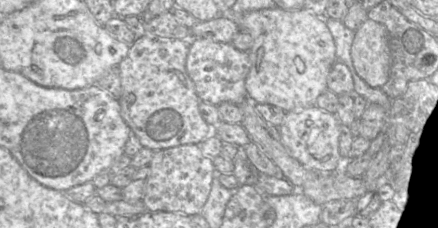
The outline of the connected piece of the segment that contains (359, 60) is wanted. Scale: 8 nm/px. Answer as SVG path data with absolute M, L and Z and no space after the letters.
M367 19L355 31L351 58L358 75L373 88L382 88L389 79L390 48L386 28Z

